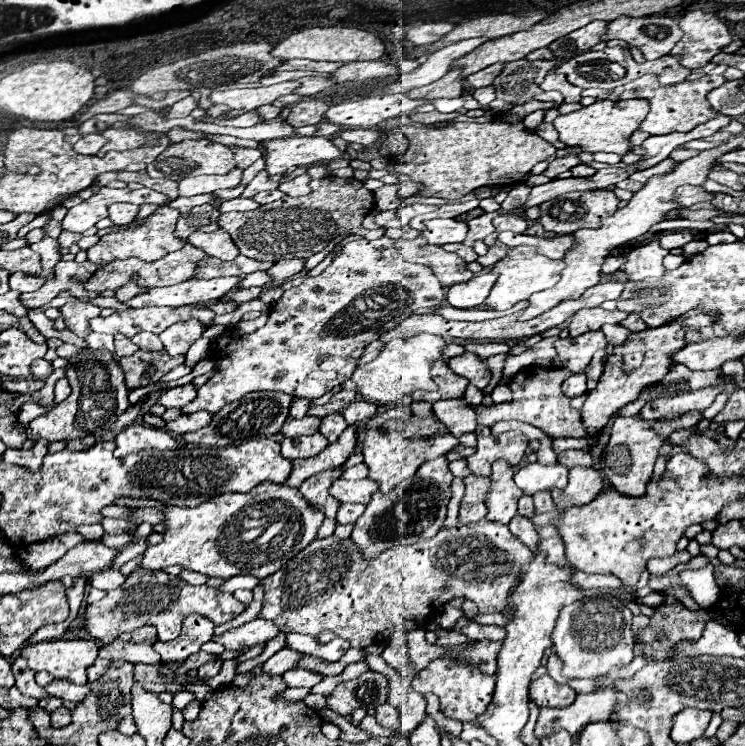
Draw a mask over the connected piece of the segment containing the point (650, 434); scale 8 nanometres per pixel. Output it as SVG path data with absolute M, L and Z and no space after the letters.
M693 411L683 414L677 419L671 420L640 420L636 416L618 416L612 426L610 442L604 450L604 464L600 464L602 474L606 480L624 496L644 496L646 484L652 478L654 462L658 458L658 450L664 444L666 436L675 430L688 429L697 425L702 419L700 411Z

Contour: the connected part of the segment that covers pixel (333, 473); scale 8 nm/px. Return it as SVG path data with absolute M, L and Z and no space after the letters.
M336 468L336 470L328 470L328 472L320 472L320 474L314 474L310 476L308 480L302 482L300 486L300 494L312 504L312 506L318 506L328 518L336 520L336 510L340 506L340 502L328 492L328 488L332 486L334 480L338 480L342 476L342 468Z

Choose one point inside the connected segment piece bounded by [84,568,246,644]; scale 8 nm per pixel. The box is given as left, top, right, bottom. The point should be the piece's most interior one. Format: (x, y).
(153, 597)

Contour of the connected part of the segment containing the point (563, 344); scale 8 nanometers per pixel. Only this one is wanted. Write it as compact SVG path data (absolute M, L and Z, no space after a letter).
M596 330L578 338L558 338L554 342L554 348L558 352L556 358L562 362L564 368L568 368L570 372L584 372L592 356L600 348L606 348L606 336Z

